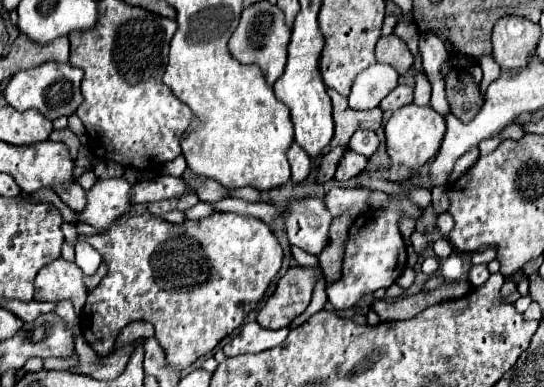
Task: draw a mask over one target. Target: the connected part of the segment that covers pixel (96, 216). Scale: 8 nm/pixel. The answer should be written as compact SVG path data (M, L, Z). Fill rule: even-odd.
M123 177L99 179L91 189L87 189L87 209L77 213L77 223L107 229L131 207L129 197L131 185Z

